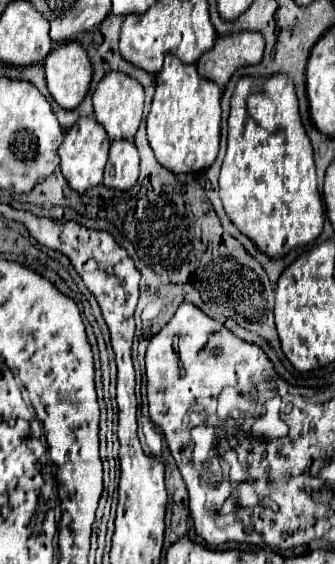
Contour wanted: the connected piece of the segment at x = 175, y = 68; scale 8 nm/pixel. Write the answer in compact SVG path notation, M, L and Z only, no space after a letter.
M168 55L162 71L156 75L156 93L148 115L148 141L156 155L172 173L198 173L208 169L220 145L220 97L222 89L198 75L196 65Z

